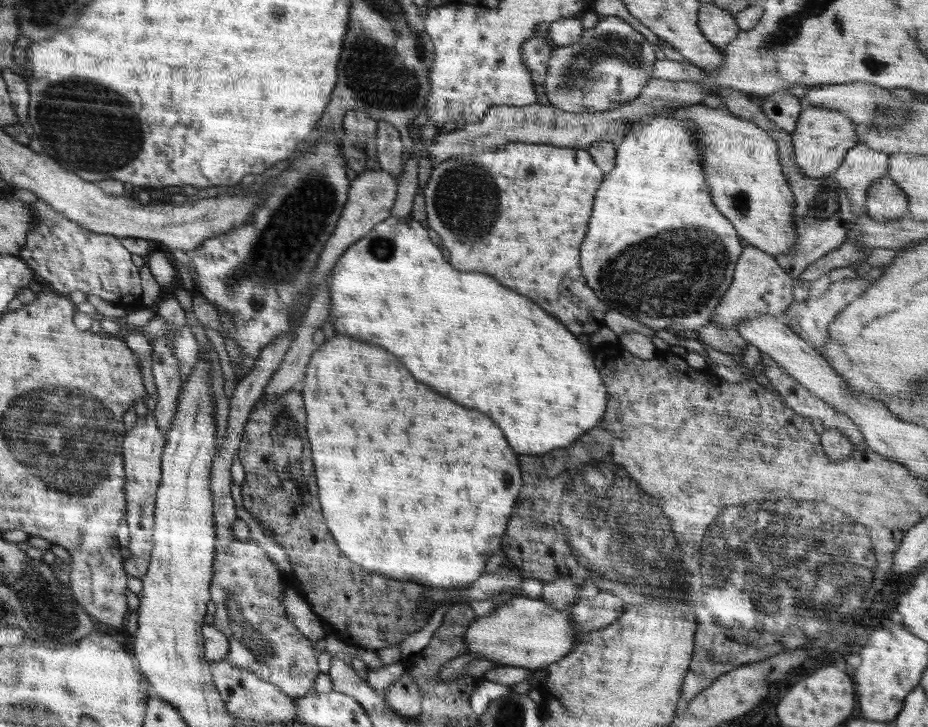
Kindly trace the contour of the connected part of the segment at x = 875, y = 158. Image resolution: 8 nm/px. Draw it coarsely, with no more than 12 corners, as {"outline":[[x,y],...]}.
{"outline":[[862,142],[832,177],[856,210],[886,176],[888,154]]}

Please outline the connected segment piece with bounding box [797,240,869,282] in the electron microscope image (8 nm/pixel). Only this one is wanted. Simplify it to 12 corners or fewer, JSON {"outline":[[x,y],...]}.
{"outline":[[846,240],[797,279],[814,282],[834,269],[866,262],[867,252]]}

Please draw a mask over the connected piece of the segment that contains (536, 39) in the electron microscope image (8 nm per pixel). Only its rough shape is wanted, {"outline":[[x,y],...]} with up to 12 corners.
{"outline":[[534,36],[520,45],[534,85],[545,81],[553,44]]}

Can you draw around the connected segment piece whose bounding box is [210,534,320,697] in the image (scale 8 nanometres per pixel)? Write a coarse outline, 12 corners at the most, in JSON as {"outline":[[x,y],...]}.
{"outline":[[254,539],[217,540],[213,625],[224,658],[303,697],[312,641],[287,619],[286,576]]}

